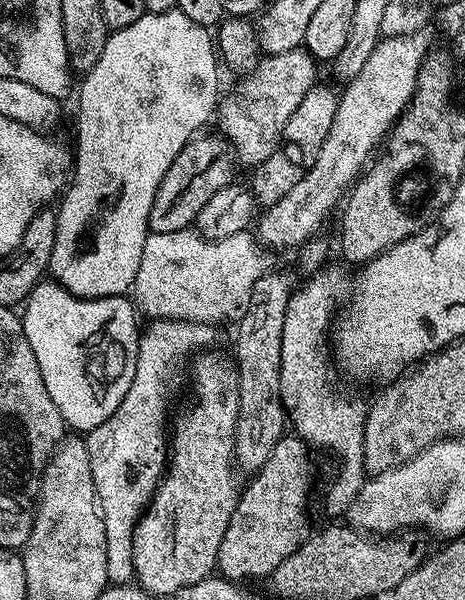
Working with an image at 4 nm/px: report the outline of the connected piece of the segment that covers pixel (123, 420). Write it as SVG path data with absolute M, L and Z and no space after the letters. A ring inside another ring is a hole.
M151 320L150 326L141 330L138 339L138 358L136 359L136 375L132 375L132 387L128 387L128 395L120 403L114 414L108 418L108 427L104 431L97 431L100 435L88 435L86 447L88 455L91 457L92 479L95 481L95 491L98 496L98 510L103 515L104 530L107 532L107 575L114 583L126 583L134 577L134 560L132 559L132 539L134 538L134 528L138 526L138 521L146 511L146 506L154 498L154 493L158 489L158 483L162 479L163 472L168 460L167 450L164 448L164 425L166 419L166 384L170 381L170 369L180 358L184 358L187 351L202 351L214 341L215 326L198 324L196 322L176 321L176 320ZM124 427L124 449L118 445L118 431ZM114 455L124 457L124 469L122 463L116 459L112 461ZM154 459L154 469L150 469L150 477L140 477L140 485L136 483L136 475L130 475L132 471L138 471L140 467L148 467Z

